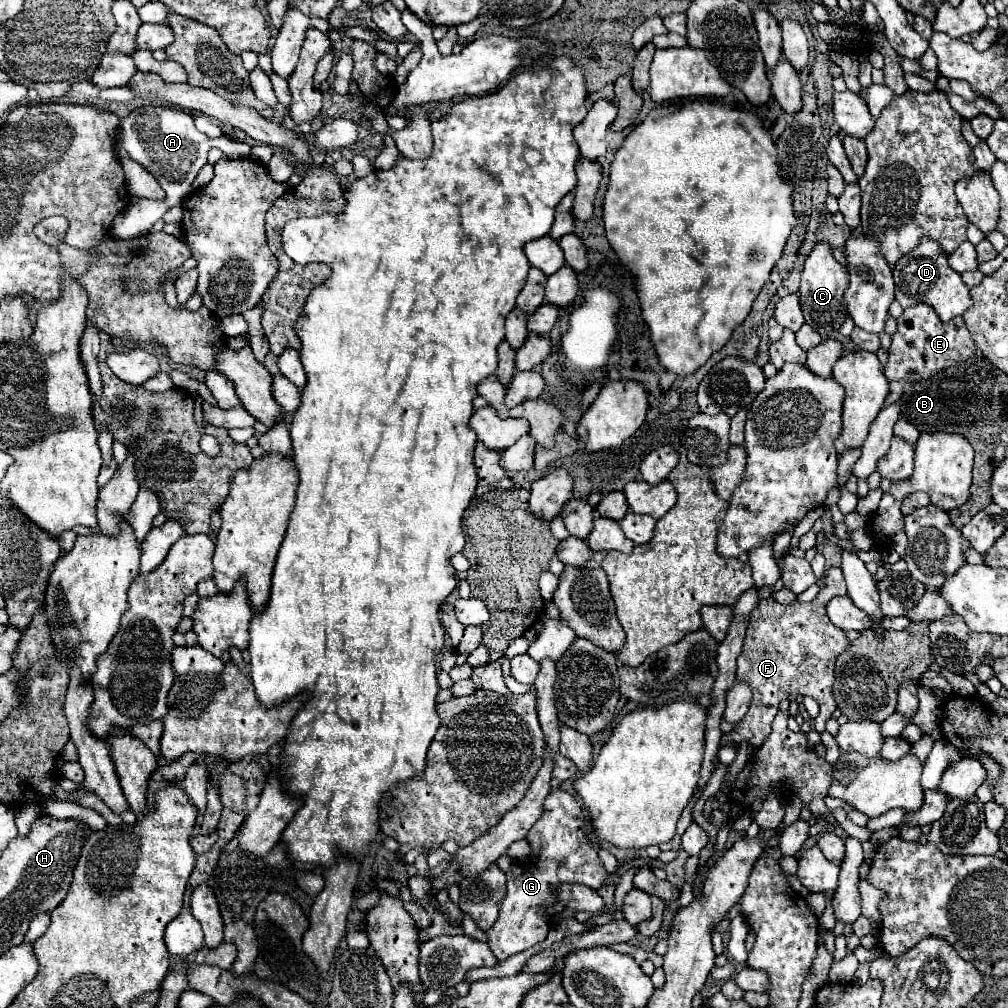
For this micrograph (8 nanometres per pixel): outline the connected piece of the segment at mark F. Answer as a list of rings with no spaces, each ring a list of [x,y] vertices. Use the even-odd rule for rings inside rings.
[[[831,577],[831,583],[823,585],[819,595],[809,603],[793,601],[789,605],[781,605],[773,597],[759,601],[759,609],[751,613],[751,625],[747,627],[743,651],[737,657],[737,677],[749,681],[753,701],[749,713],[735,723],[733,731],[723,735],[721,747],[735,745],[739,749],[743,741],[751,747],[761,747],[771,733],[771,719],[777,715],[779,703],[789,695],[811,695],[821,707],[817,715],[817,731],[825,731],[825,721],[837,709],[837,701],[831,691],[835,683],[833,663],[845,649],[851,647],[845,631],[837,629],[825,613],[825,607],[835,597],[837,587],[839,585],[835,585],[835,579]]]

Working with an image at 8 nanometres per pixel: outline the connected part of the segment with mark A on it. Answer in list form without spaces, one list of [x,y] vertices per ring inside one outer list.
[[[141,105],[133,109],[121,123],[119,141],[127,149],[129,157],[135,163],[143,165],[161,183],[161,187],[167,191],[165,201],[169,207],[181,205],[189,197],[191,183],[197,177],[199,169],[207,163],[207,151],[211,147],[222,147],[224,154],[232,159],[247,158],[251,153],[251,147],[245,142],[231,142],[226,136],[216,138],[215,141],[209,139],[197,131],[189,113],[165,105]]]

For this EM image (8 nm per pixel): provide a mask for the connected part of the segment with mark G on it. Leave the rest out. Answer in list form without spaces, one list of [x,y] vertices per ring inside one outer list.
[[[555,789],[547,795],[543,815],[527,833],[531,855],[525,865],[513,863],[507,871],[507,895],[501,903],[499,917],[491,929],[485,931],[487,943],[499,961],[517,955],[533,945],[545,941],[551,931],[547,909],[557,901],[557,887],[563,883],[583,883],[591,889],[599,889],[609,877],[593,843],[585,831],[585,813],[581,803],[563,789]]]

